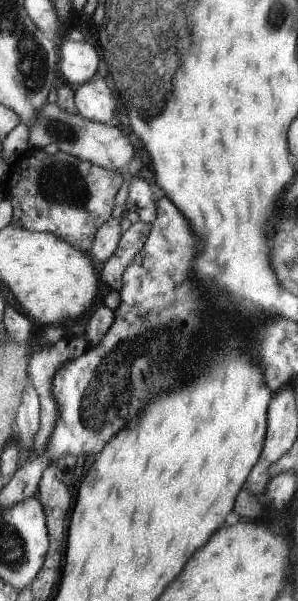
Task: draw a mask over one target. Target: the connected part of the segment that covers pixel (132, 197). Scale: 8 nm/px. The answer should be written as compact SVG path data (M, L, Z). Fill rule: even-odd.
M131 177L125 204L125 212L137 213L138 219L150 224L156 218L156 199L151 187L141 178Z

